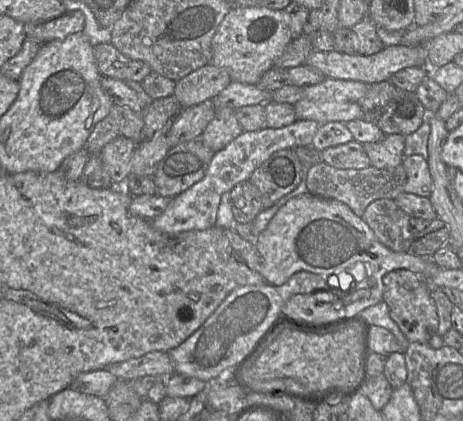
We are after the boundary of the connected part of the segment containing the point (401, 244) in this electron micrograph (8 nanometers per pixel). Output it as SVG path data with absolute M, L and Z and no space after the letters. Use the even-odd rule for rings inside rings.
M379 199L368 205L362 220L384 246L394 252L408 252L414 235L409 231L410 216L394 200Z

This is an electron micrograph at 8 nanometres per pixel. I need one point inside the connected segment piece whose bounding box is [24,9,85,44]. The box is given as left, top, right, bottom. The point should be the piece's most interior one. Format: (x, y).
(70, 22)

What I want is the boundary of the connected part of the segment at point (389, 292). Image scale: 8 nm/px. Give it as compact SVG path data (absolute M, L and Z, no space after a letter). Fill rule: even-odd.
M398 269L384 275L383 301L387 304L391 319L397 324L408 342L428 343L438 329L438 315L430 288L421 275Z

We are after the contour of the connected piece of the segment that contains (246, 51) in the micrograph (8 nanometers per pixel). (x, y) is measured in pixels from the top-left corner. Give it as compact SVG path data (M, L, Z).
M232 6L212 38L210 64L225 69L232 82L256 85L262 75L274 67L274 62L291 41L288 16L284 10Z

